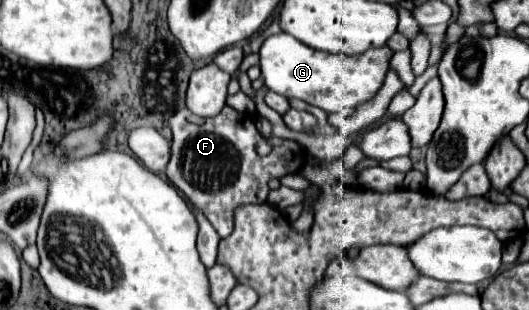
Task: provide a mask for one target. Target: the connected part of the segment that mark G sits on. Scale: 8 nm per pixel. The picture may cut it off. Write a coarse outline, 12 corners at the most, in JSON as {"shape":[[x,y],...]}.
{"shape":[[286,32],[260,48],[262,80],[326,114],[382,86],[392,50],[322,52]]}

